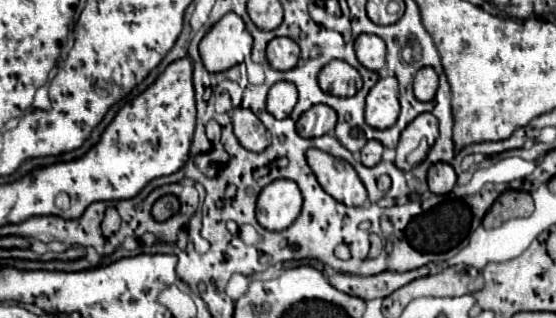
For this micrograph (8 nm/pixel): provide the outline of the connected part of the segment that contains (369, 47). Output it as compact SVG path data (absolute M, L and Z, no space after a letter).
M361 33L355 39L355 53L357 59L371 71L379 71L385 65L385 41L377 35L369 35L369 33Z

